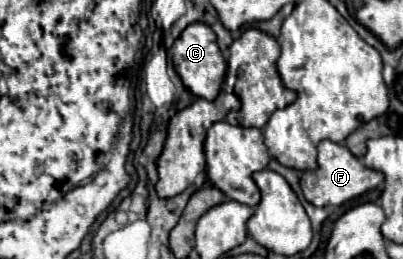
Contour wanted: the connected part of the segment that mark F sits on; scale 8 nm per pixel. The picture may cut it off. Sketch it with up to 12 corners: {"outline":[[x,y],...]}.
{"outline":[[322,140],[300,178],[314,206],[340,206],[384,176],[346,146]]}

